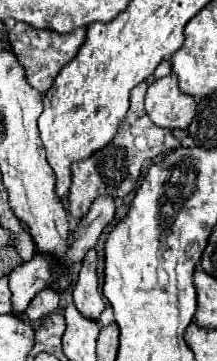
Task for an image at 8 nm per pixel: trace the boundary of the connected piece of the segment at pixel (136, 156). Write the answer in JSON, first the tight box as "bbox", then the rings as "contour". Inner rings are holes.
{"bbox":[70,83,180,217],"contour":[[[138,83],[130,93],[130,109],[126,117],[122,119],[116,137],[108,143],[108,147],[96,151],[90,159],[72,163],[72,185],[70,185],[70,215],[72,217],[84,217],[90,209],[90,205],[104,195],[112,197],[126,197],[130,191],[134,191],[144,161],[152,161],[158,155],[164,155],[172,149],[180,147],[180,141],[172,135],[170,129],[156,127],[150,117],[144,111],[144,95],[146,95],[148,83]]]}

